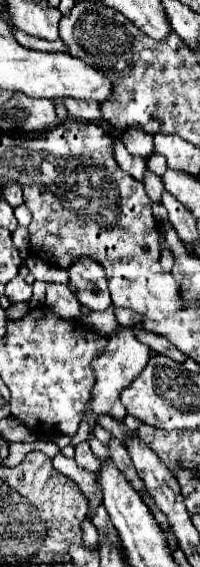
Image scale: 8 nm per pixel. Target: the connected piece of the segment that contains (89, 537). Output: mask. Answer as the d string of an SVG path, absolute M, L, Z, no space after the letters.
M83 519L83 543L87 547L97 547L97 529L89 523L89 519Z

